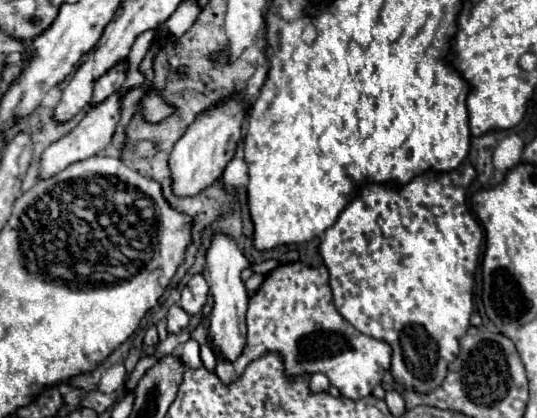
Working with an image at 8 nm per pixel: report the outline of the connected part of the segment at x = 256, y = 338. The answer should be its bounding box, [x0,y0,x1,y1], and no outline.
[216,262,390,400]

